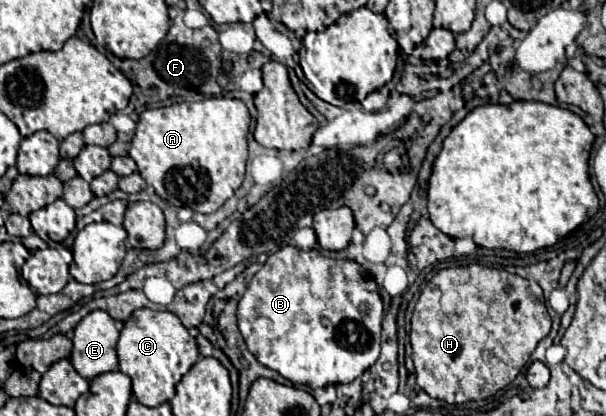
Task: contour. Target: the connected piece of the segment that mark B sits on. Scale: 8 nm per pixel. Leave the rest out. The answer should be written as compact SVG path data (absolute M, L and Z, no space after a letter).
M284 247L280 251L276 251L274 255L268 257L268 261L262 265L262 269L252 277L252 281L248 283L246 293L242 295L240 303L238 303L238 329L248 345L248 351L268 369L278 371L284 379L292 381L292 383L300 383L300 385L308 385L310 389L318 389L318 387L326 387L326 385L338 385L338 383L350 383L356 377L360 377L370 365L374 365L374 361L380 355L380 331L382 331L382 299L378 293L378 285L372 279L372 275L356 261L350 259L332 259L332 257L324 257L320 251L310 249L298 249L298 247Z

